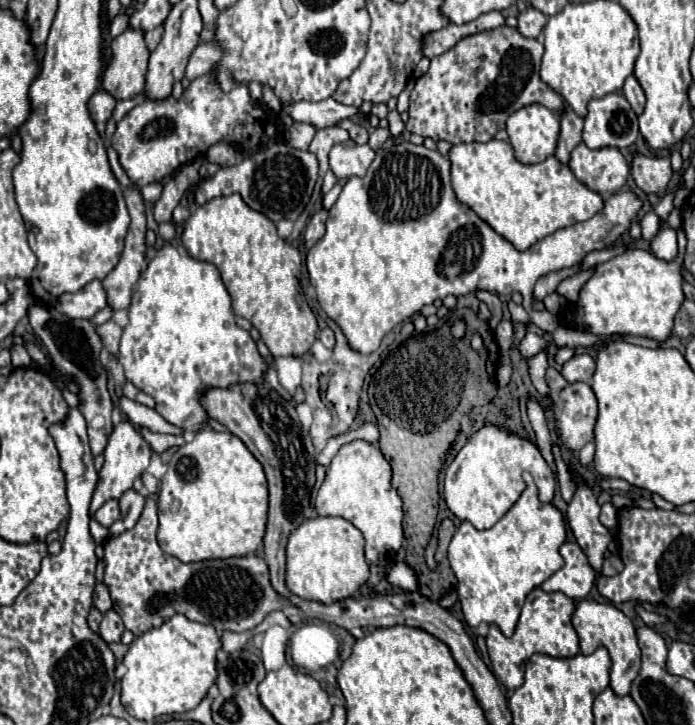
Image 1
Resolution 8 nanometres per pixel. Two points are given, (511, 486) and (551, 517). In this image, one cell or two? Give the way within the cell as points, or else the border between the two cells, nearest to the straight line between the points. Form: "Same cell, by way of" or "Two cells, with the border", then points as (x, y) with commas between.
Two cells, with the border (510, 510), (513, 504), (519, 500), (525, 488), (527, 488), (527, 483), (524, 479), (525, 472)

